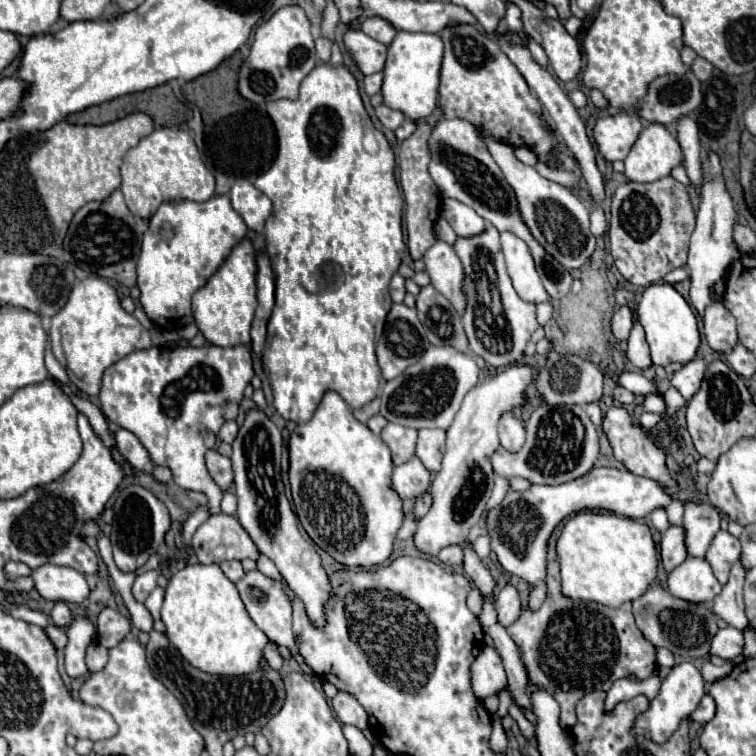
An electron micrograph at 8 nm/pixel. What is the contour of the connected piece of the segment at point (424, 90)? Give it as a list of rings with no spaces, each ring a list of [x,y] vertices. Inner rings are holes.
[[[397,33],[389,45],[387,65],[383,71],[383,103],[397,109],[409,121],[421,121],[433,113],[437,107],[437,87],[439,87],[439,67],[443,57],[443,43],[433,33]]]

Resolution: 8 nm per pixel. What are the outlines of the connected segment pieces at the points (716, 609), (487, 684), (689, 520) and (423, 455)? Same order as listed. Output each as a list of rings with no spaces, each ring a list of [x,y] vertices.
[[[737,561],[731,567],[731,575],[723,591],[713,599],[713,613],[723,619],[727,625],[743,631],[747,629],[747,617],[743,613],[743,581],[745,581],[745,567]]]
[[[483,647],[477,659],[471,665],[471,687],[479,701],[485,701],[489,695],[497,695],[507,683],[501,657],[493,647]]]
[[[687,503],[681,527],[685,529],[685,547],[689,557],[705,557],[707,547],[719,531],[719,511],[711,503]]]
[[[419,429],[415,455],[423,461],[423,465],[431,473],[437,473],[441,469],[443,453],[445,453],[445,431],[443,429]]]

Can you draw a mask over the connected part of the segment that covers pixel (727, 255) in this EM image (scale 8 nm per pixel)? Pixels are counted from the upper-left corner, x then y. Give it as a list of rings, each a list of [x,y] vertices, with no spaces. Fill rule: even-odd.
[[[709,151],[705,161],[703,161],[703,191],[701,191],[701,203],[697,211],[697,227],[691,235],[691,247],[689,247],[689,275],[691,275],[691,303],[703,315],[703,309],[711,303],[711,285],[719,279],[723,279],[725,267],[733,259],[739,257],[737,249],[733,247],[733,223],[737,219],[731,195],[725,187],[723,179],[723,169],[719,155]]]

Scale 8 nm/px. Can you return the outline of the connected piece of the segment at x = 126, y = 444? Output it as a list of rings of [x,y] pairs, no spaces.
[[[117,429],[115,431],[115,445],[117,445],[117,451],[139,471],[145,471],[145,473],[151,473],[153,471],[153,465],[147,457],[147,451],[143,449],[143,445],[137,441],[137,437],[133,433],[129,433],[127,429]]]

